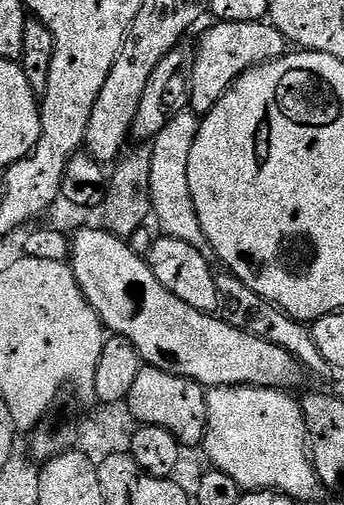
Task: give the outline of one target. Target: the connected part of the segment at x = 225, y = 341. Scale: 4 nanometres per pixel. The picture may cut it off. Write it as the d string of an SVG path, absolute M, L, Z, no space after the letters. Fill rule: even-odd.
M88 227L85 231L80 231L75 236L71 236L71 256L70 266L74 277L80 286L80 292L86 297L86 301L96 310L96 316L100 318L100 322L112 335L120 335L126 341L130 341L130 345L134 345L134 349L138 349L141 360L147 366L157 367L166 373L174 373L178 377L186 377L199 383L205 389L213 387L268 387L271 391L283 391L285 393L295 392L295 387L300 387L306 380L306 372L301 367L300 362L290 353L286 353L286 349L278 349L278 345L270 345L270 341L258 341L258 337L250 337L250 333L242 333L242 329L234 329L234 325L230 325L226 320L217 317L215 314L199 311L194 309L194 305L186 305L186 301L180 300L179 297L174 297L174 293L170 293L170 289L166 289L166 285L162 285L158 281L158 277L154 277L154 273L148 267L148 261L145 256L134 253L134 249L127 241L118 238L116 235L111 235L107 229L99 229Z

